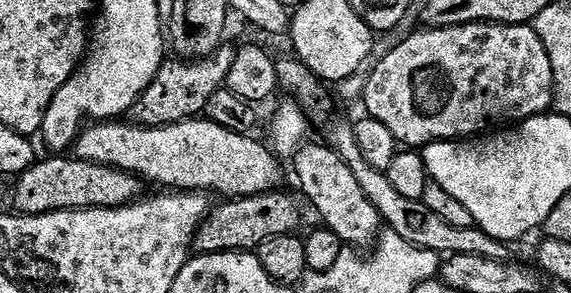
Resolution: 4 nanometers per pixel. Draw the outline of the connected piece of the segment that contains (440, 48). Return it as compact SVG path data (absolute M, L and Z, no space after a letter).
M469 23L459 27L445 27L420 29L414 35L409 35L398 47L393 47L377 64L372 64L373 72L368 72L365 80L365 93L363 104L367 110L368 118L379 121L394 135L398 144L409 149L423 149L428 143L443 143L446 141L464 141L474 137L484 136L494 129L504 129L510 125L522 123L536 115L544 115L554 106L555 88L553 86L553 70L551 57L547 57L547 49L539 37L539 33L532 26L503 23Z

